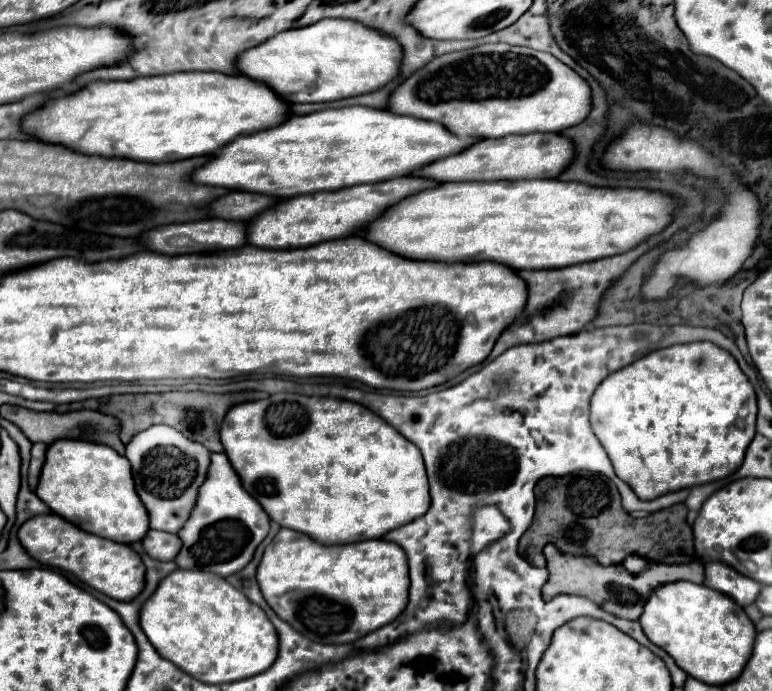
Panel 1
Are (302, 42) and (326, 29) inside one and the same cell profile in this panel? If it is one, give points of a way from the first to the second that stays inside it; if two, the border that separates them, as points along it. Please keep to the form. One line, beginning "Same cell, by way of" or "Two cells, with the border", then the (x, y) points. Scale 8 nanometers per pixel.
Same cell, by way of (314, 35)

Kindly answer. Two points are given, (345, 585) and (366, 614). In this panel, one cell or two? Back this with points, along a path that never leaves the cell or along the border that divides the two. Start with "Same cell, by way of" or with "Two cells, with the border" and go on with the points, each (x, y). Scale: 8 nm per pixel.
Same cell, by way of (356, 601)

